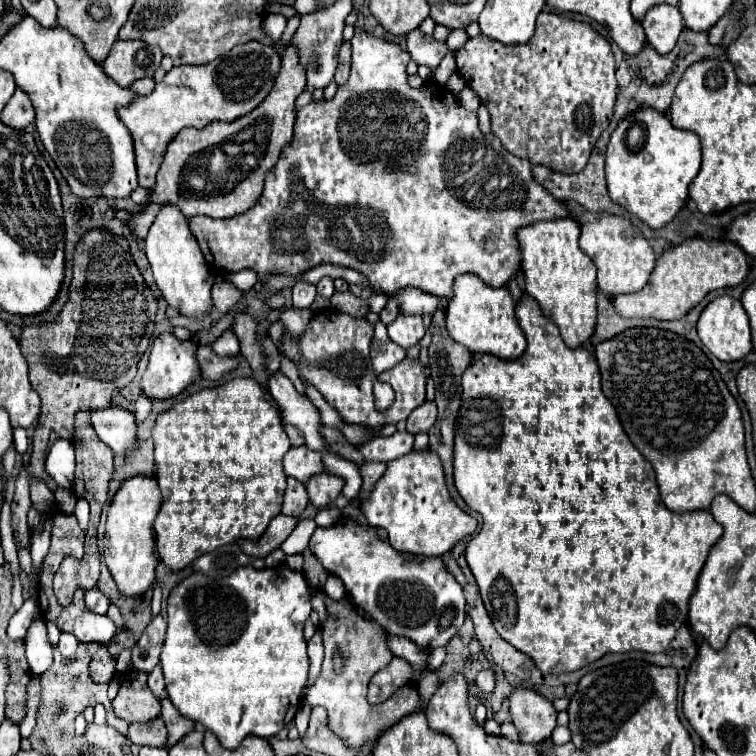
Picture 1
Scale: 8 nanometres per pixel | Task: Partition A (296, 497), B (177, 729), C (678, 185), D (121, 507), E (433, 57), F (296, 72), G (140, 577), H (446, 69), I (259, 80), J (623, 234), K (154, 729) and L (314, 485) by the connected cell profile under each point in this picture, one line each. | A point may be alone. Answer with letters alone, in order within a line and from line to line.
A
B
C
D G
E
F
H
I
J
K
L

